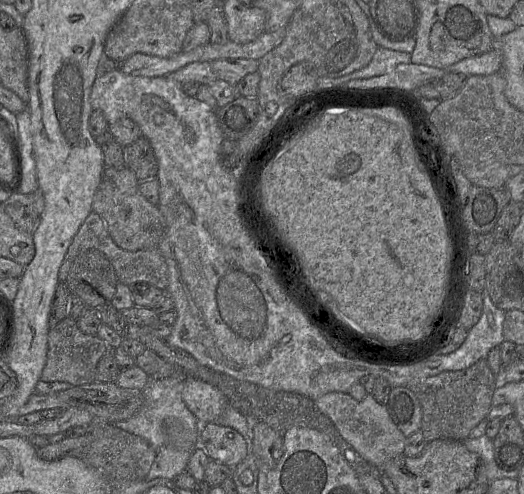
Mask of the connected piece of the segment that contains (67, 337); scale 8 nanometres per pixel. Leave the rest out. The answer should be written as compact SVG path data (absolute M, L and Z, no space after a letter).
M64 318L48 332L48 350L40 380L44 382L67 382L73 386L95 381L100 359L109 351L109 346L99 337L86 335L78 327L76 320Z

